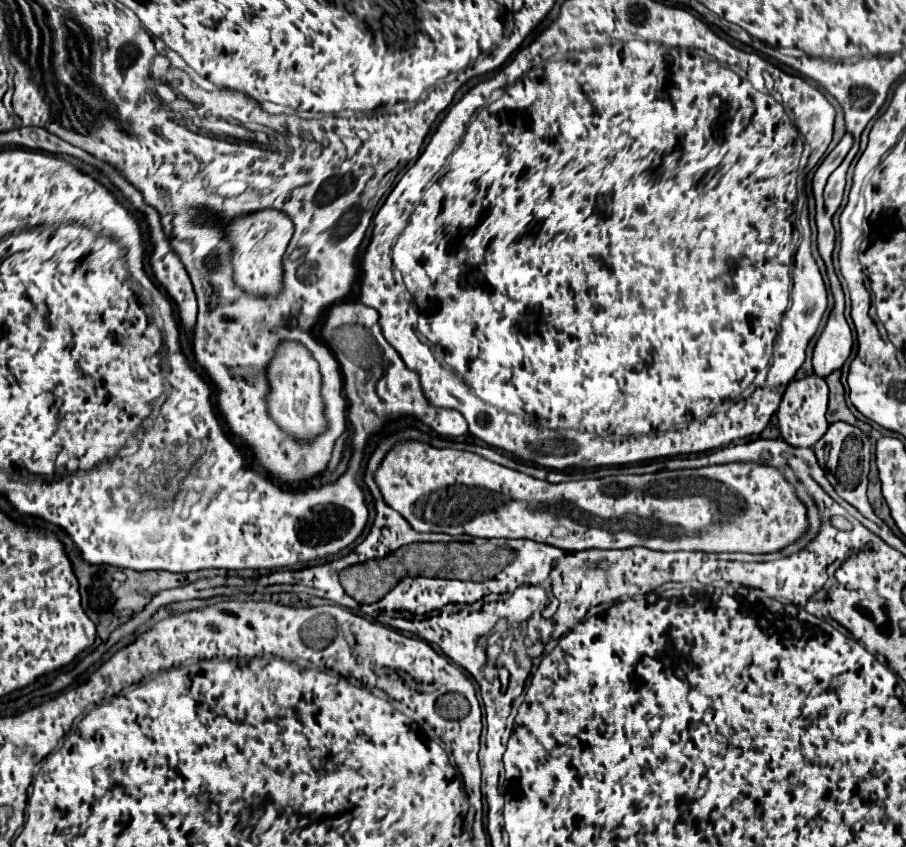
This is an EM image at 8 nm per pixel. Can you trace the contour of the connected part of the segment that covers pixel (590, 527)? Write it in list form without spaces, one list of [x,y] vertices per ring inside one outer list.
[[[399,442],[393,446],[393,450],[385,456],[381,462],[379,470],[375,472],[375,482],[383,492],[385,502],[397,510],[417,532],[453,532],[457,534],[469,534],[469,536],[479,536],[479,538],[531,538],[543,544],[557,546],[561,550],[573,552],[573,550],[587,550],[587,548],[633,548],[633,546],[645,546],[651,550],[661,550],[661,552],[675,552],[675,550],[701,550],[701,552],[753,552],[753,554],[763,554],[763,552],[775,552],[781,550],[789,544],[793,544],[807,528],[805,522],[805,506],[801,500],[795,496],[793,486],[781,476],[779,470],[769,468],[769,466],[759,466],[759,464],[719,464],[719,466],[707,466],[707,468],[697,468],[697,470],[659,470],[655,474],[641,474],[641,476],[605,476],[599,480],[579,480],[579,482],[561,482],[561,484],[551,484],[547,480],[537,480],[531,478],[523,472],[499,466],[495,462],[489,462],[477,454],[471,452],[461,452],[461,450],[437,450],[429,444],[423,442]]]

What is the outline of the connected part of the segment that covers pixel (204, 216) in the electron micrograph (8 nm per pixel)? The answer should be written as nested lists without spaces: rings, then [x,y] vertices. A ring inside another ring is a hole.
[[[273,208],[257,210],[251,214],[241,214],[233,220],[229,220],[225,226],[223,222],[213,216],[207,210],[199,210],[195,216],[199,224],[205,224],[211,220],[215,228],[225,228],[227,242],[231,246],[231,264],[233,264],[233,282],[237,288],[241,288],[245,294],[255,298],[271,298],[283,292],[283,268],[281,260],[285,254],[285,248],[293,236],[293,224],[291,220]]]

